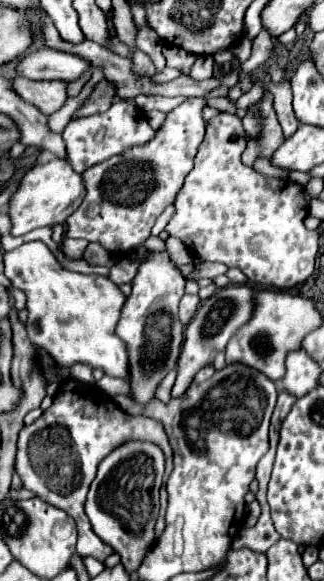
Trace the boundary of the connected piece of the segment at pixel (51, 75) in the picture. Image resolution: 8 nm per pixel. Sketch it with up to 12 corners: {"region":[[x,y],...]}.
{"region":[[37,50],[19,64],[31,80],[79,80],[89,62],[55,50]]}

